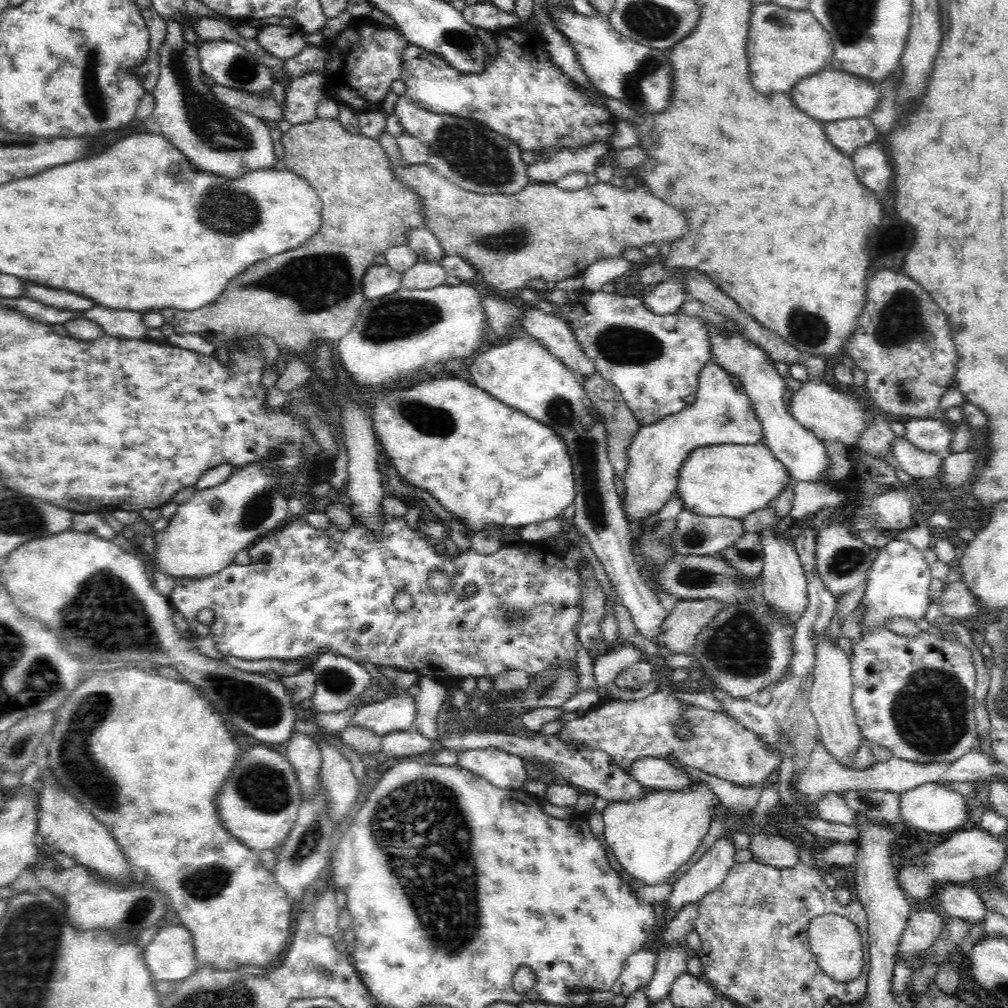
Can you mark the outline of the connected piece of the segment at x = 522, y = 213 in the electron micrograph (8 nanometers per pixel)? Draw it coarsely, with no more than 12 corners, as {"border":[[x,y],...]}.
{"border":[[390,162],[424,226],[502,291],[555,285],[686,218],[647,186],[478,194]]}

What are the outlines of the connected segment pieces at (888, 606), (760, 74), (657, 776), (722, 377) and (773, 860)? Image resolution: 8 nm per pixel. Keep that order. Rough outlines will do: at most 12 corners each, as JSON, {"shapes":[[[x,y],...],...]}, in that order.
{"shapes":[[[894,539],[867,572],[863,632],[925,618],[930,564]],[[752,7],[756,92],[790,94],[829,68],[831,35],[810,10]],[[638,757],[629,775],[650,789],[681,791],[696,780],[685,768]],[[713,361],[697,399],[641,425],[627,450],[631,526],[678,490],[701,446],[764,442],[743,387]],[[757,833],[748,846],[753,860],[790,868],[800,863],[787,835]]]}

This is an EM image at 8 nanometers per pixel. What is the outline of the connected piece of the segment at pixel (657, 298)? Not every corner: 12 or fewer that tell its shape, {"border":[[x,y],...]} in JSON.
{"border":[[684,274],[658,283],[641,301],[650,312],[676,313],[687,300]]}

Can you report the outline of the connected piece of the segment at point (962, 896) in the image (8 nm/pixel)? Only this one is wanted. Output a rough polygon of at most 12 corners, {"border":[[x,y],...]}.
{"border":[[946,882],[935,898],[948,916],[972,927],[985,921],[985,904],[972,888]]}

